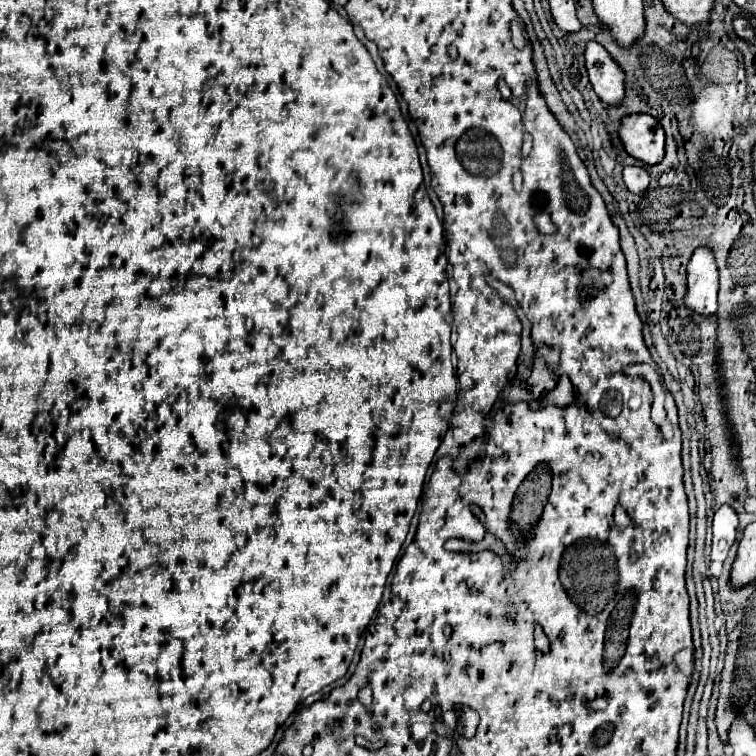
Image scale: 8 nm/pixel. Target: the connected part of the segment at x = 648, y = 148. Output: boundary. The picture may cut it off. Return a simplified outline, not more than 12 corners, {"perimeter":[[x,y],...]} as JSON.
{"perimeter":[[651,115],[623,117],[619,139],[647,165],[665,155],[663,127]]}

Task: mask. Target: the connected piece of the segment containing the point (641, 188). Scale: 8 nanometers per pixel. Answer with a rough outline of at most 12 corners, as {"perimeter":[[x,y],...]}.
{"perimeter":[[625,167],[631,193],[645,193],[651,177],[645,167]]}

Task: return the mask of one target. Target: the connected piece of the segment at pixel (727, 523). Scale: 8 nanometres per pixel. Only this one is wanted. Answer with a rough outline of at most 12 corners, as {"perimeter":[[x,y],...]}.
{"perimeter":[[723,505],[713,517],[711,561],[725,561],[739,533],[737,513]]}

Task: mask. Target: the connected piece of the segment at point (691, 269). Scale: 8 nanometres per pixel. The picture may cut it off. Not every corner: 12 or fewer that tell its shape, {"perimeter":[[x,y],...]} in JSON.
{"perimeter":[[713,251],[687,263],[685,307],[715,315],[719,273]]}

